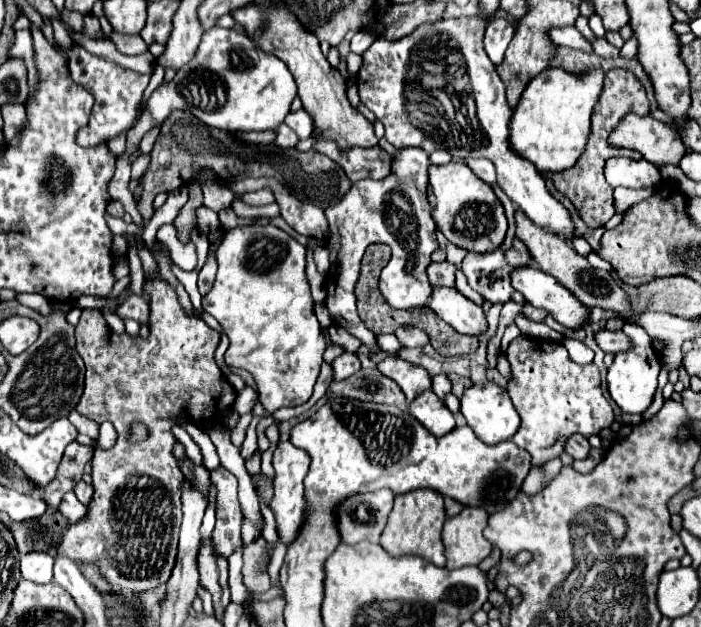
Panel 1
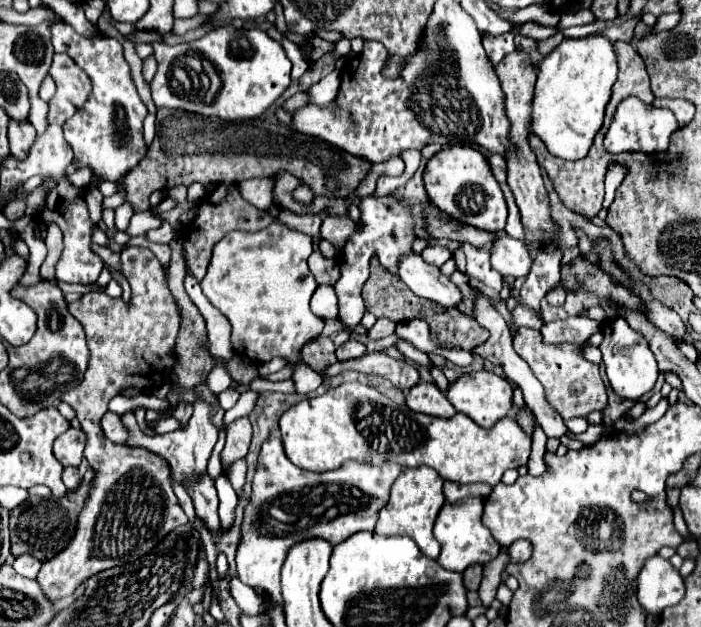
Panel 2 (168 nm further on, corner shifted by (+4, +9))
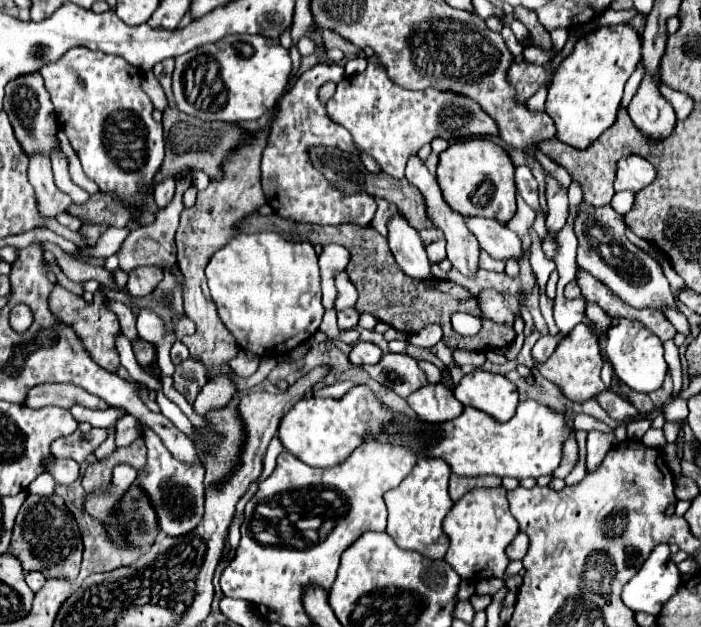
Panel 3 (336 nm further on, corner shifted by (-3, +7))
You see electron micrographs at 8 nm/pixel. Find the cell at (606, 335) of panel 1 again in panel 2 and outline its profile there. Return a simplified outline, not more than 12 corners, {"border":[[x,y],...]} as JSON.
{"border":[[568,317],[544,323],[546,343],[582,345],[600,331],[600,321]]}

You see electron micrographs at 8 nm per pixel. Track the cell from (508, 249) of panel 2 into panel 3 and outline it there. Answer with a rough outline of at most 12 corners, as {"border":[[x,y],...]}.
{"border":[[467,217],[469,231],[491,257],[523,255],[519,237],[503,223]]}

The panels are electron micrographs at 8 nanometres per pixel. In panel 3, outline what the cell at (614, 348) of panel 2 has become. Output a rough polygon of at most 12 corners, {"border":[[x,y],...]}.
{"border":[[613,319],[607,355],[619,379],[663,385],[663,343],[645,325]]}

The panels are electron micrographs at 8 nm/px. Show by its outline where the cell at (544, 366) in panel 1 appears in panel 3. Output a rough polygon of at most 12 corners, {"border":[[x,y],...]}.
{"border":[[575,325],[535,367],[571,401],[605,389],[599,339]]}

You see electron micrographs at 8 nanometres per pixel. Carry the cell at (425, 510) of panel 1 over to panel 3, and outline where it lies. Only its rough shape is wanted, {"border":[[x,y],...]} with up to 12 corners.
{"border":[[419,459],[383,495],[399,547],[445,557],[451,469]]}

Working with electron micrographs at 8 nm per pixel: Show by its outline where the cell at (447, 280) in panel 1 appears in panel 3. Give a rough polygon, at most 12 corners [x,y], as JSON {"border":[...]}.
{"border":[[433,241],[425,249],[431,263],[445,259],[445,243]]}

